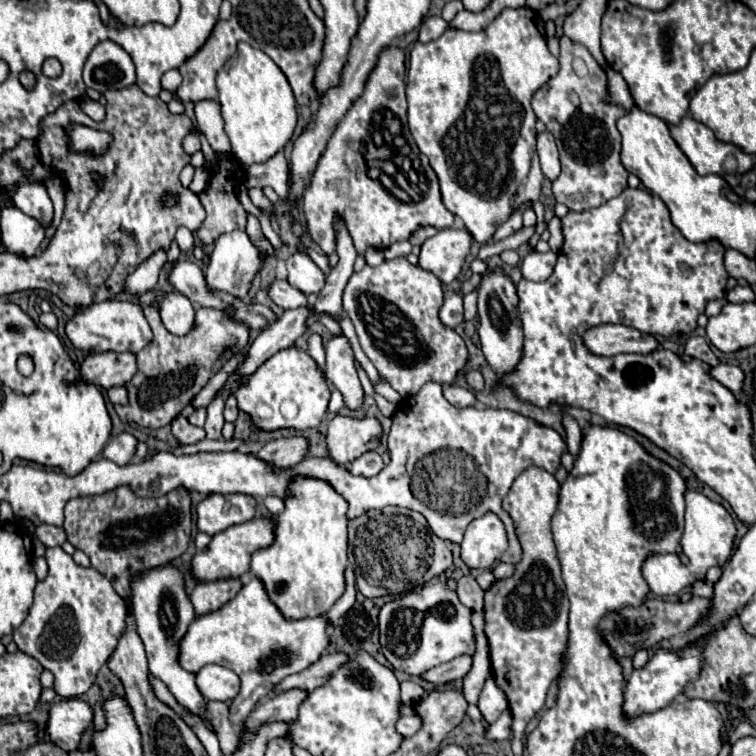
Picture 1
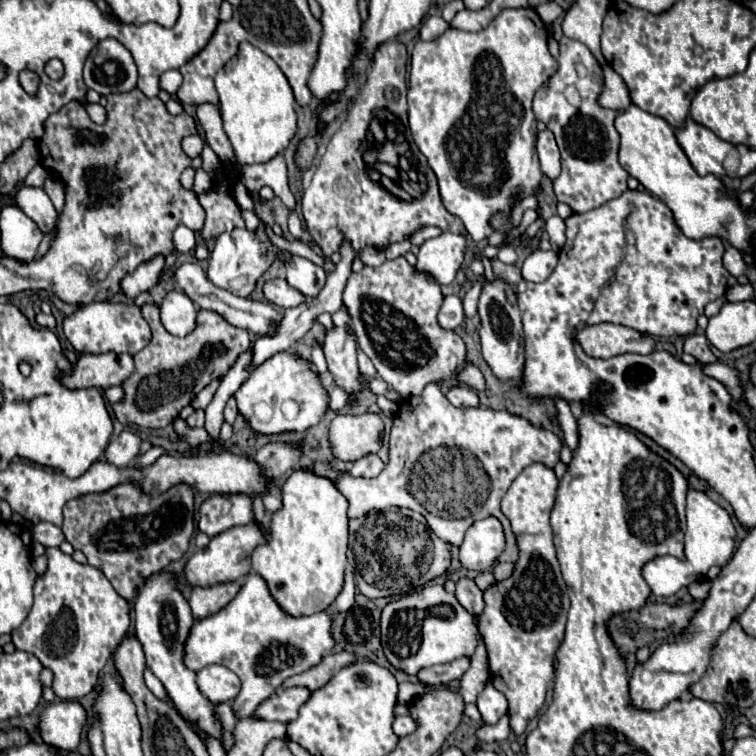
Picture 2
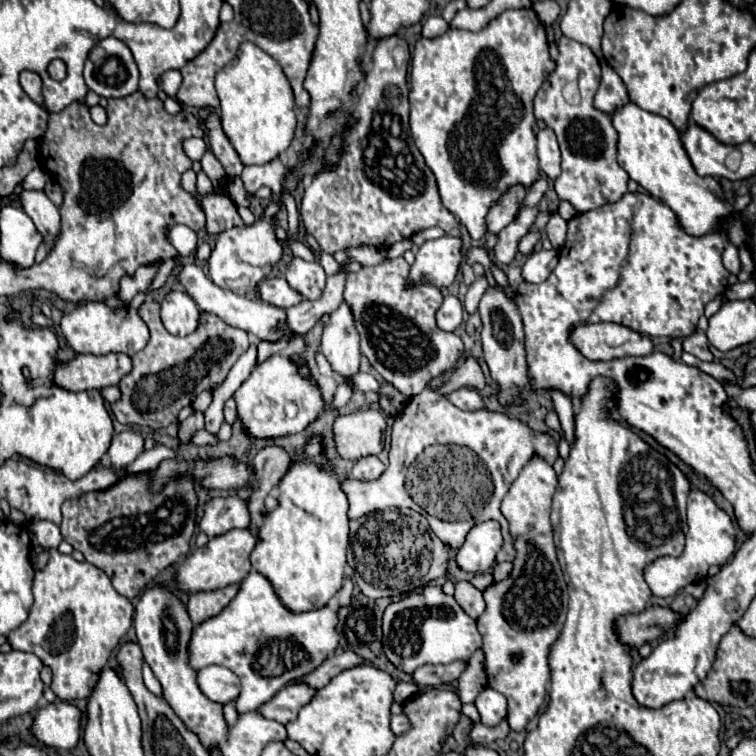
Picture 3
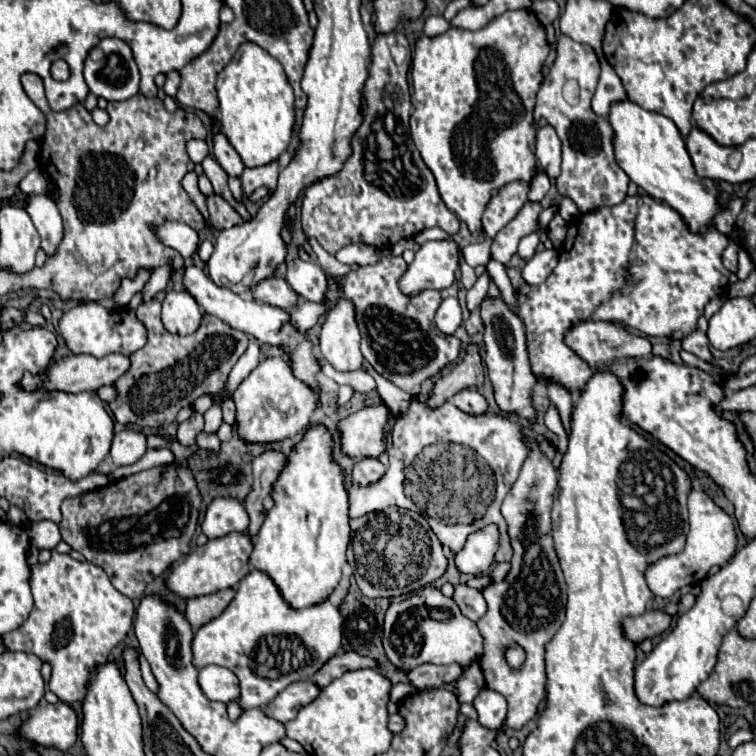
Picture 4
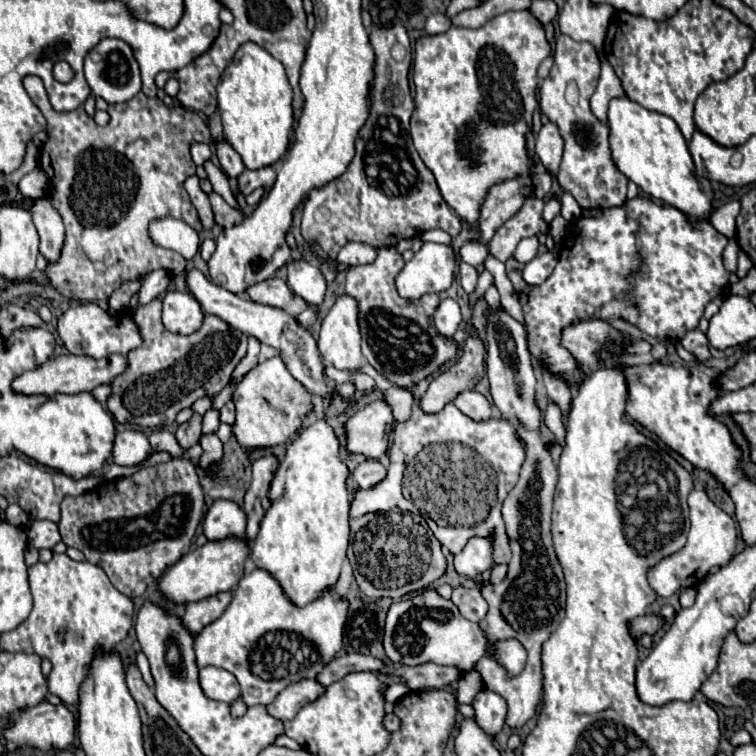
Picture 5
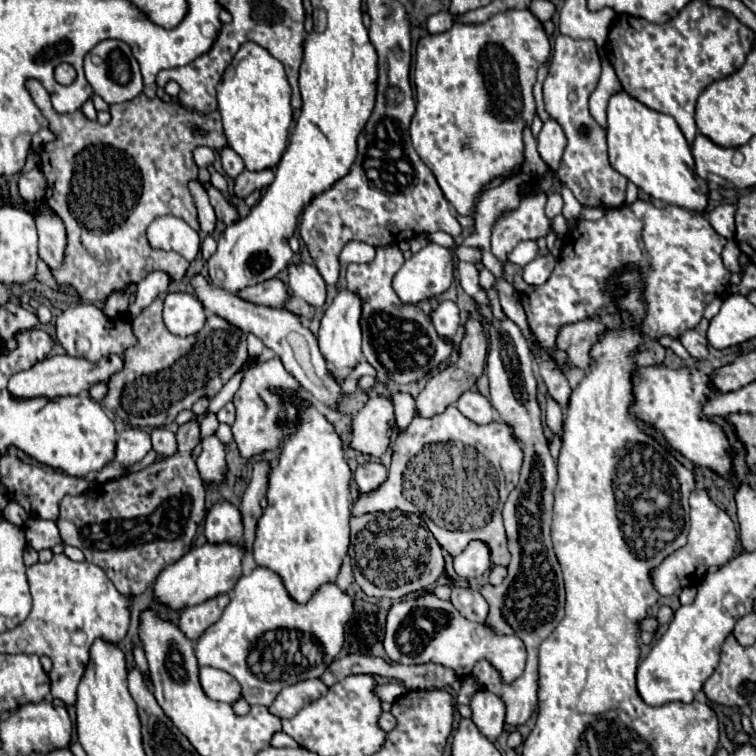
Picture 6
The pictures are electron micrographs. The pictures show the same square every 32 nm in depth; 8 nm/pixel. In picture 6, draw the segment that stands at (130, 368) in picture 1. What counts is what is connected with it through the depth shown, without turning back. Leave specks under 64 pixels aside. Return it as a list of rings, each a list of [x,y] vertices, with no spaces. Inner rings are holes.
[[[108,354],[98,362],[90,362],[84,358],[74,358],[74,356],[48,356],[44,362],[38,362],[34,368],[18,372],[10,378],[8,390],[16,398],[34,398],[34,396],[46,396],[46,398],[56,398],[56,396],[80,396],[88,395],[92,384],[98,382],[108,382],[120,368],[124,366],[124,358],[118,354]]]

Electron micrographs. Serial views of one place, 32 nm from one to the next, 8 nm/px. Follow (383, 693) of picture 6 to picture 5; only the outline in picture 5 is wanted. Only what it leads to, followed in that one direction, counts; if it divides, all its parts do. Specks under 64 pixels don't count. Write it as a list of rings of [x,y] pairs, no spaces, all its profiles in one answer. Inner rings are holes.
[[[400,682],[400,684],[390,684],[390,686],[386,688],[384,696],[386,696],[386,700],[388,700],[388,702],[392,702],[392,704],[394,704],[394,702],[398,702],[400,698],[404,698],[408,692],[410,692],[410,688],[408,688],[406,684],[402,684],[402,682]]]

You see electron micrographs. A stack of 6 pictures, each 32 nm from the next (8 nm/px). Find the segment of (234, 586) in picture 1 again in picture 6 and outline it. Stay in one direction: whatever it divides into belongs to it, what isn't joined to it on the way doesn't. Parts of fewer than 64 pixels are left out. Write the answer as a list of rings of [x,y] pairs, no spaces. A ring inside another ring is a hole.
[[[220,594],[220,596],[214,596],[212,600],[206,600],[204,604],[186,608],[180,618],[182,632],[190,640],[196,640],[208,626],[212,626],[222,616],[224,608],[228,606],[228,600],[230,600],[228,594]]]

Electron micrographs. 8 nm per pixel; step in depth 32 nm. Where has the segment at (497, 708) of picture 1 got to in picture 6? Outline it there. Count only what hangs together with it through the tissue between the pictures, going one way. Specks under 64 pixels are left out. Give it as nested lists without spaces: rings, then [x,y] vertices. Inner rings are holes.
[[[480,690],[474,694],[470,708],[472,708],[474,724],[488,740],[494,742],[504,728],[504,702],[496,694],[488,690]]]

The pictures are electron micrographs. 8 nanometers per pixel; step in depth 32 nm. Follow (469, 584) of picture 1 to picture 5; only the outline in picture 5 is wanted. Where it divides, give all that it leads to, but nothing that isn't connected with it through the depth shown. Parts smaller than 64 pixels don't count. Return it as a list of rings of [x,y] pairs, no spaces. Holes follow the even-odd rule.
[[[464,586],[454,588],[452,602],[458,606],[460,614],[472,622],[480,622],[488,612],[488,604],[478,588],[464,588]]]

